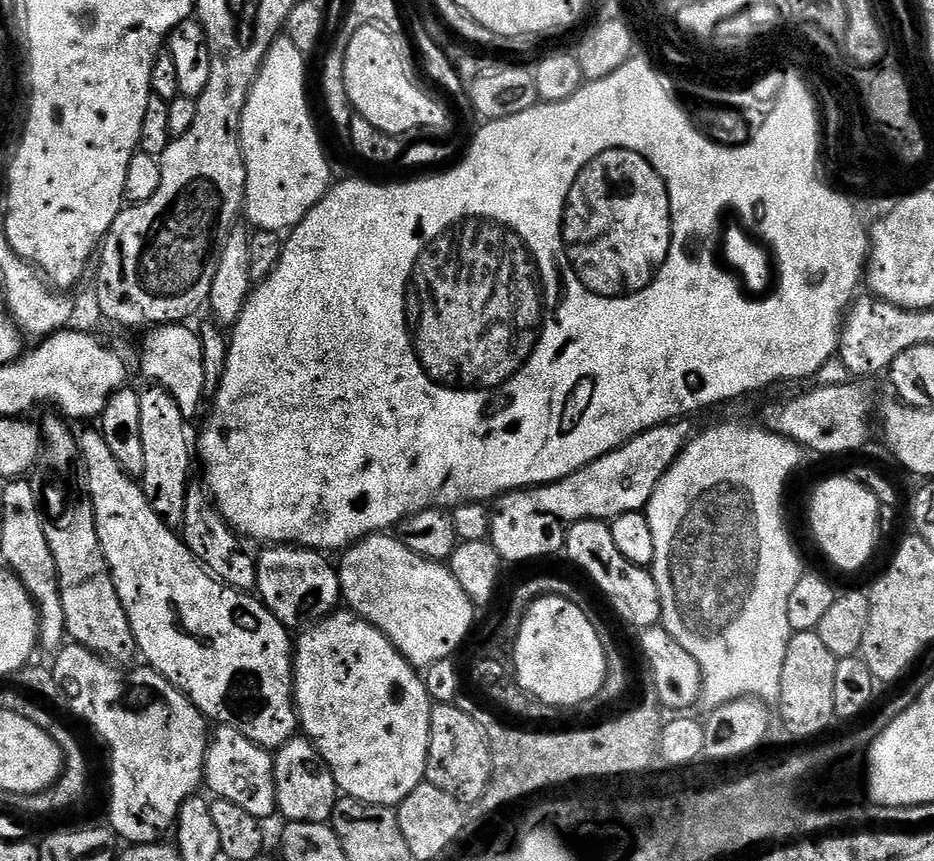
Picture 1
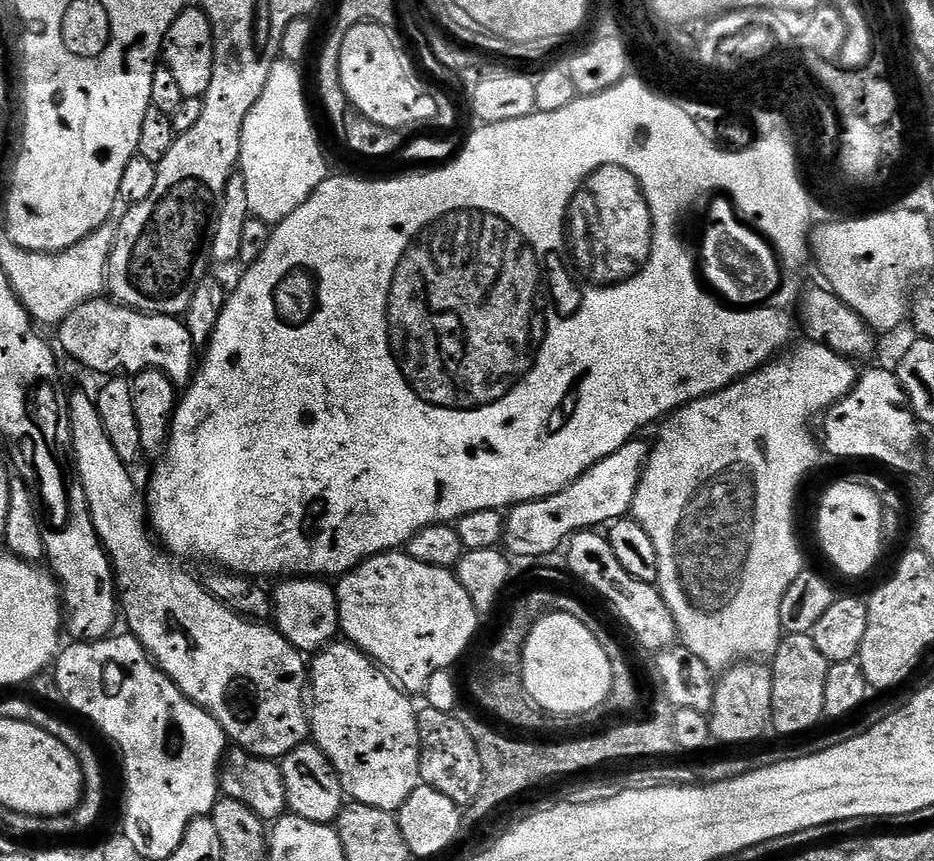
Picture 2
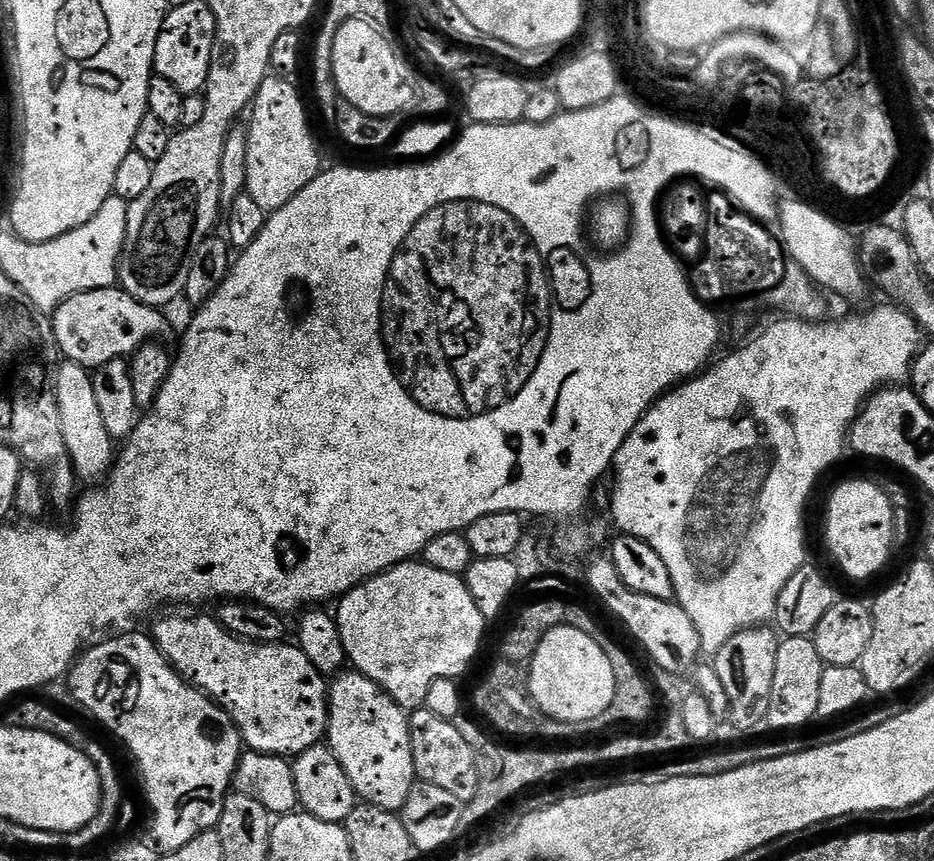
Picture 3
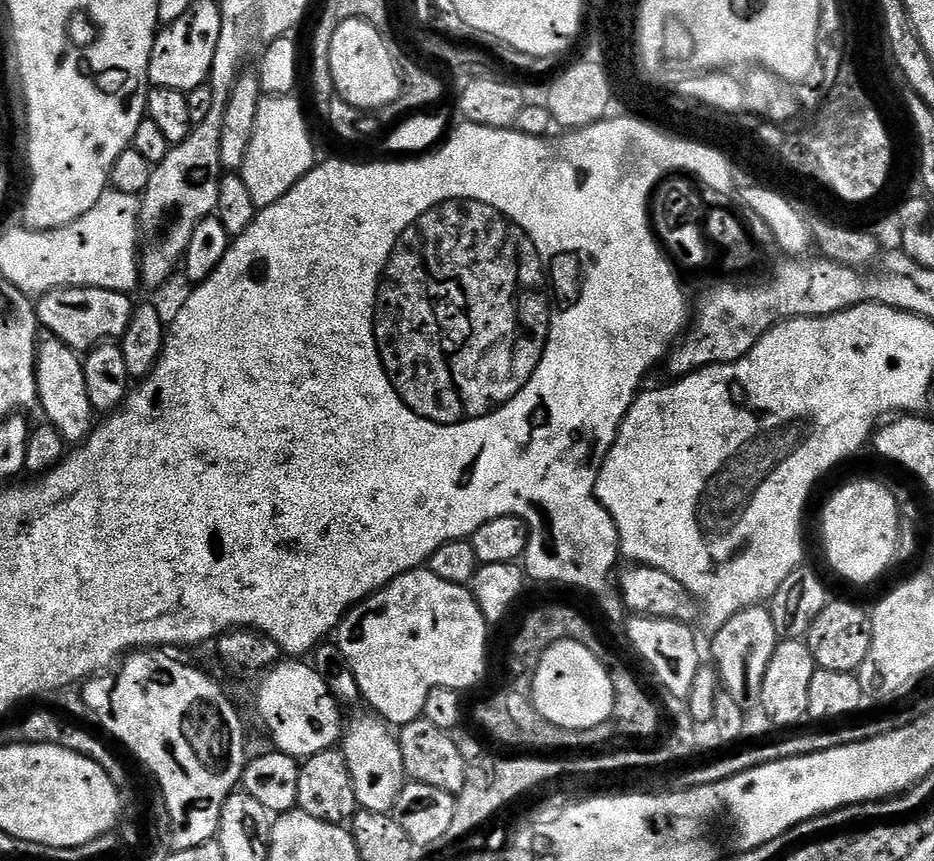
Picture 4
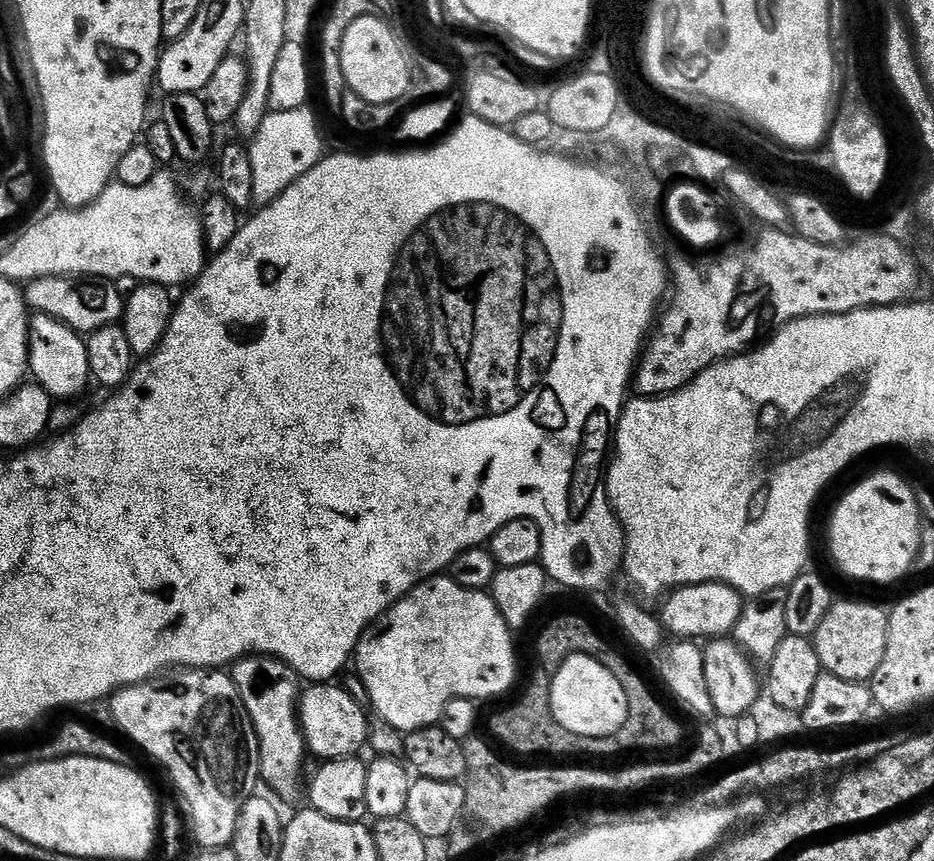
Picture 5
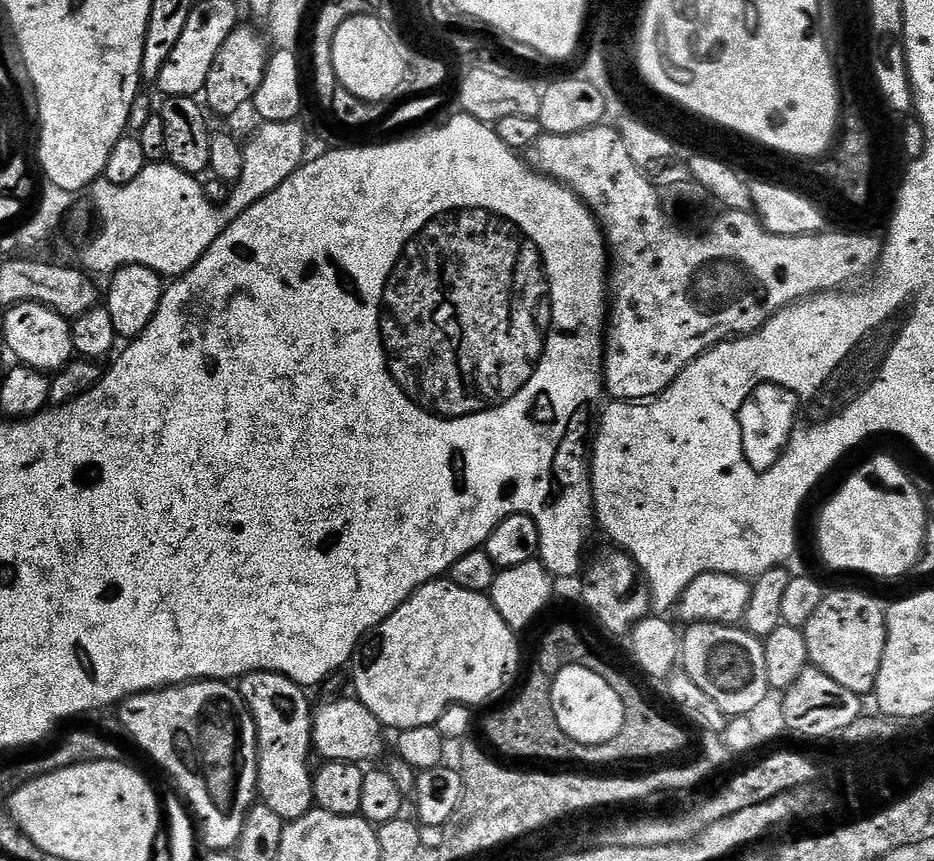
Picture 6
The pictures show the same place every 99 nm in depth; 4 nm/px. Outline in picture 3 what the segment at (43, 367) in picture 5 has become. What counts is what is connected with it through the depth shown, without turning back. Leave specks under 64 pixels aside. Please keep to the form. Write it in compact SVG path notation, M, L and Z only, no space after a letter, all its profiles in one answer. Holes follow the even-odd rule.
M61 363L56 369L56 405L62 422L62 439L66 441L66 450L72 460L71 471L79 479L81 476L84 480L103 481L114 463L114 441L106 434L102 413L98 411L92 372L80 364Z

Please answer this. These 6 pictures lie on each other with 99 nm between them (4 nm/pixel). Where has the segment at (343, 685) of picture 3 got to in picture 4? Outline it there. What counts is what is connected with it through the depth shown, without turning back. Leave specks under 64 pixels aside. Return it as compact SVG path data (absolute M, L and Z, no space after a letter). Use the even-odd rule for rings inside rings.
M367 715L356 716L349 728L347 725L342 736L342 751L350 770L350 778L354 782L357 805L365 812L391 813L395 809L398 794L406 783L400 741L393 729L379 716Z

